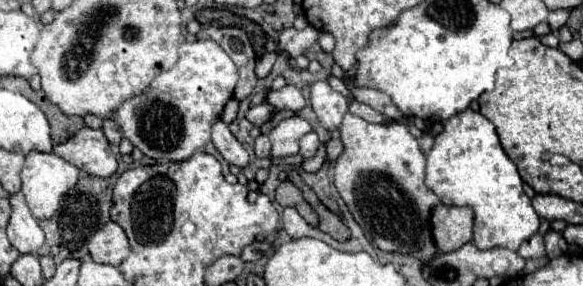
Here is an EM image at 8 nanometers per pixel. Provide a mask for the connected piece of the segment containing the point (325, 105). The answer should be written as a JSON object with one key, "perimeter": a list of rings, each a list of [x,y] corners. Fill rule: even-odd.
{"perimeter":[[[317,80],[311,84],[311,106],[325,130],[339,128],[343,116],[349,110],[345,96],[335,92],[325,80]]]}

